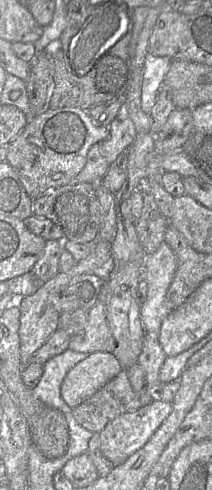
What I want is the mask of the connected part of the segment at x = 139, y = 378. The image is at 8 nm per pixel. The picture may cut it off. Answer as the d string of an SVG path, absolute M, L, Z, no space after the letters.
M145 333L138 361L126 369L132 388L137 393L142 406L148 405L157 398L157 391L162 384L159 373L166 358L159 341Z

